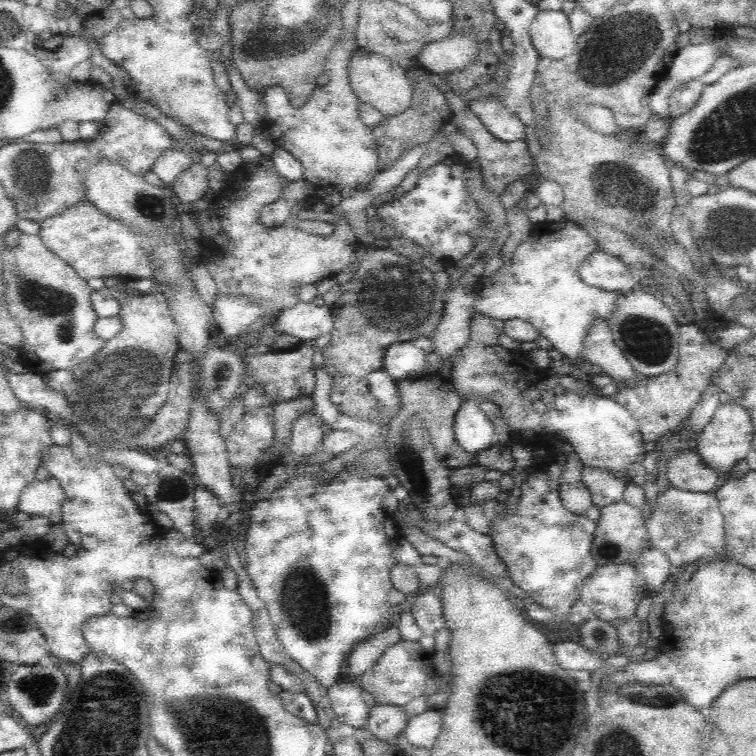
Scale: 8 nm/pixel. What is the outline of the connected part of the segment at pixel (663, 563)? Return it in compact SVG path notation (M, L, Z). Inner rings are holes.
M646 548L636 560L636 570L644 578L644 592L658 594L658 590L668 582L668 576L674 574L670 558L660 548Z

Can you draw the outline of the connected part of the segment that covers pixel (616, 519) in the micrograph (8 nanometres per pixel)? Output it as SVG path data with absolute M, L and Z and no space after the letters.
M620 500L620 502L614 502L610 506L604 506L600 520L596 524L598 524L598 528L596 528L596 536L594 536L592 556L598 562L598 566L628 562L630 554L636 550L642 550L644 540L648 540L646 512L638 506L634 506L632 500Z

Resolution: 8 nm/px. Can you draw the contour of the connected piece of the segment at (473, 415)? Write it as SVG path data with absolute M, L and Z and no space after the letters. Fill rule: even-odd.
M466 400L456 412L454 424L456 442L472 456L496 444L496 426L480 410L480 404L480 400Z

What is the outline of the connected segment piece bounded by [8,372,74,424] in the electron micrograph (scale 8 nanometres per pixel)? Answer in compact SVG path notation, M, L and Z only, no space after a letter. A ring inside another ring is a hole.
M8 372L8 380L10 380L10 388L12 388L16 400L22 404L22 408L36 410L40 414L52 412L52 414L58 414L62 420L74 424L74 420L72 420L74 412L72 412L68 400L64 398L64 392L54 392L52 388L48 388L42 374Z

